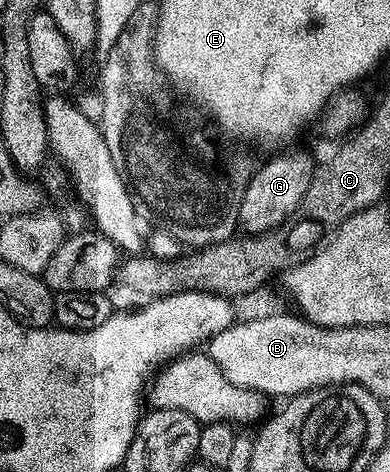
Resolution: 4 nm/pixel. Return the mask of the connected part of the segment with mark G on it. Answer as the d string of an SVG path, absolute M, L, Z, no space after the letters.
M293 150L270 156L259 170L251 173L250 183L241 191L242 203L236 209L237 225L254 234L250 236L265 236L277 230L291 214L297 214L298 206L304 200L304 192L308 192L308 184L312 184L314 179L316 162L308 155Z

